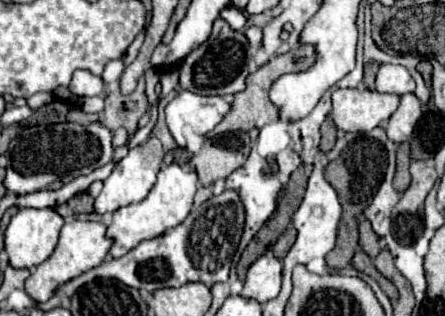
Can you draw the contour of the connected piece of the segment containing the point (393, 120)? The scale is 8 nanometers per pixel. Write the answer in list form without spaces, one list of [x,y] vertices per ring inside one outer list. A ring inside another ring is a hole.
[[[406,93],[400,97],[400,107],[394,111],[394,115],[388,121],[388,137],[394,143],[404,143],[412,137],[412,131],[422,115],[420,99],[414,93]]]

